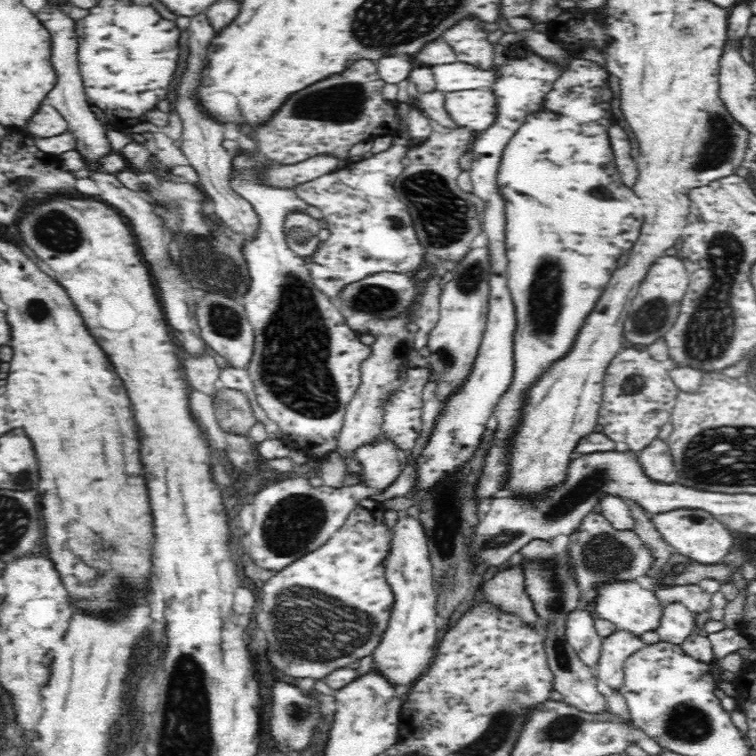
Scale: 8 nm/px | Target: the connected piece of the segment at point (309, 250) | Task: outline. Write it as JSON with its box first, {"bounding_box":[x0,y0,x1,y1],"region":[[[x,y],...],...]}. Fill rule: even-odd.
{"bounding_box":[284,212,321,257],"region":[[[290,212],[284,220],[284,236],[287,245],[300,257],[314,254],[321,240],[318,219],[305,212]]]}

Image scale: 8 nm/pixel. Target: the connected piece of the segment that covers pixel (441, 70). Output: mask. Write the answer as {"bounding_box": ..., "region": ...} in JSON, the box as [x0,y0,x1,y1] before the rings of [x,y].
{"bounding_box":[431,61,494,93],"region":[[[458,61],[431,66],[434,88],[443,93],[490,87],[494,82],[494,69],[482,70]]]}

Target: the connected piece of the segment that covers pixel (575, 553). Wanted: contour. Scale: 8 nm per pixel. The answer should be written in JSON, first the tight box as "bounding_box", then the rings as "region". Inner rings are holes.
{"bounding_box":[566,511,656,604],"region":[[[594,511],[588,512],[580,522],[580,526],[570,532],[570,542],[566,548],[566,558],[570,561],[570,576],[574,577],[578,586],[578,600],[587,604],[597,600],[602,586],[613,585],[614,582],[634,582],[636,578],[642,581],[647,579],[647,574],[656,562],[656,554],[646,546],[646,543],[633,530],[616,530],[605,516]]]}

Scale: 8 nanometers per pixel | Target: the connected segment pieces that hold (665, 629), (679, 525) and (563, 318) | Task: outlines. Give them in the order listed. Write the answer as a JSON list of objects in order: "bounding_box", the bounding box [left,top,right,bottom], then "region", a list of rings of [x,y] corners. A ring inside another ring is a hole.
[{"bounding_box":[655,603,695,645],"region":[[[680,603],[667,604],[663,607],[663,615],[655,631],[660,640],[679,645],[693,634],[695,617]]]},{"bounding_box":[651,509,734,565],"region":[[[678,509],[670,513],[651,516],[662,538],[671,546],[673,552],[688,556],[691,562],[713,565],[722,563],[724,556],[734,546],[732,530],[729,530],[712,514],[703,510]]]},{"bounding_box":[477,58,646,501],"region":[[[582,58],[570,62],[568,70],[554,81],[554,88],[546,94],[546,98],[543,98],[543,107],[546,110],[530,114],[530,118],[526,118],[526,122],[514,134],[514,138],[508,142],[502,154],[498,170],[498,192],[506,202],[507,285],[518,320],[514,334],[515,372],[513,384],[501,396],[493,411],[497,427],[492,434],[493,447],[486,453],[483,473],[477,484],[478,501],[500,492],[499,483],[502,482],[503,471],[506,470],[506,465],[503,464],[504,442],[515,424],[515,419],[518,418],[522,390],[526,390],[530,382],[538,379],[539,375],[551,366],[551,362],[556,358],[562,358],[570,350],[580,326],[586,321],[586,316],[593,310],[599,298],[598,294],[588,292],[601,293],[604,290],[612,272],[618,268],[618,258],[628,248],[632,248],[644,222],[646,208],[643,201],[636,194],[632,194],[631,188],[622,184],[618,168],[614,166],[614,154],[608,140],[608,128],[614,124],[610,105],[614,100],[612,99],[614,93],[608,82],[610,82],[608,70],[602,68],[600,64]],[[602,186],[604,186],[604,206],[596,206],[600,204],[600,198],[594,198],[592,194],[598,194]]]}]

